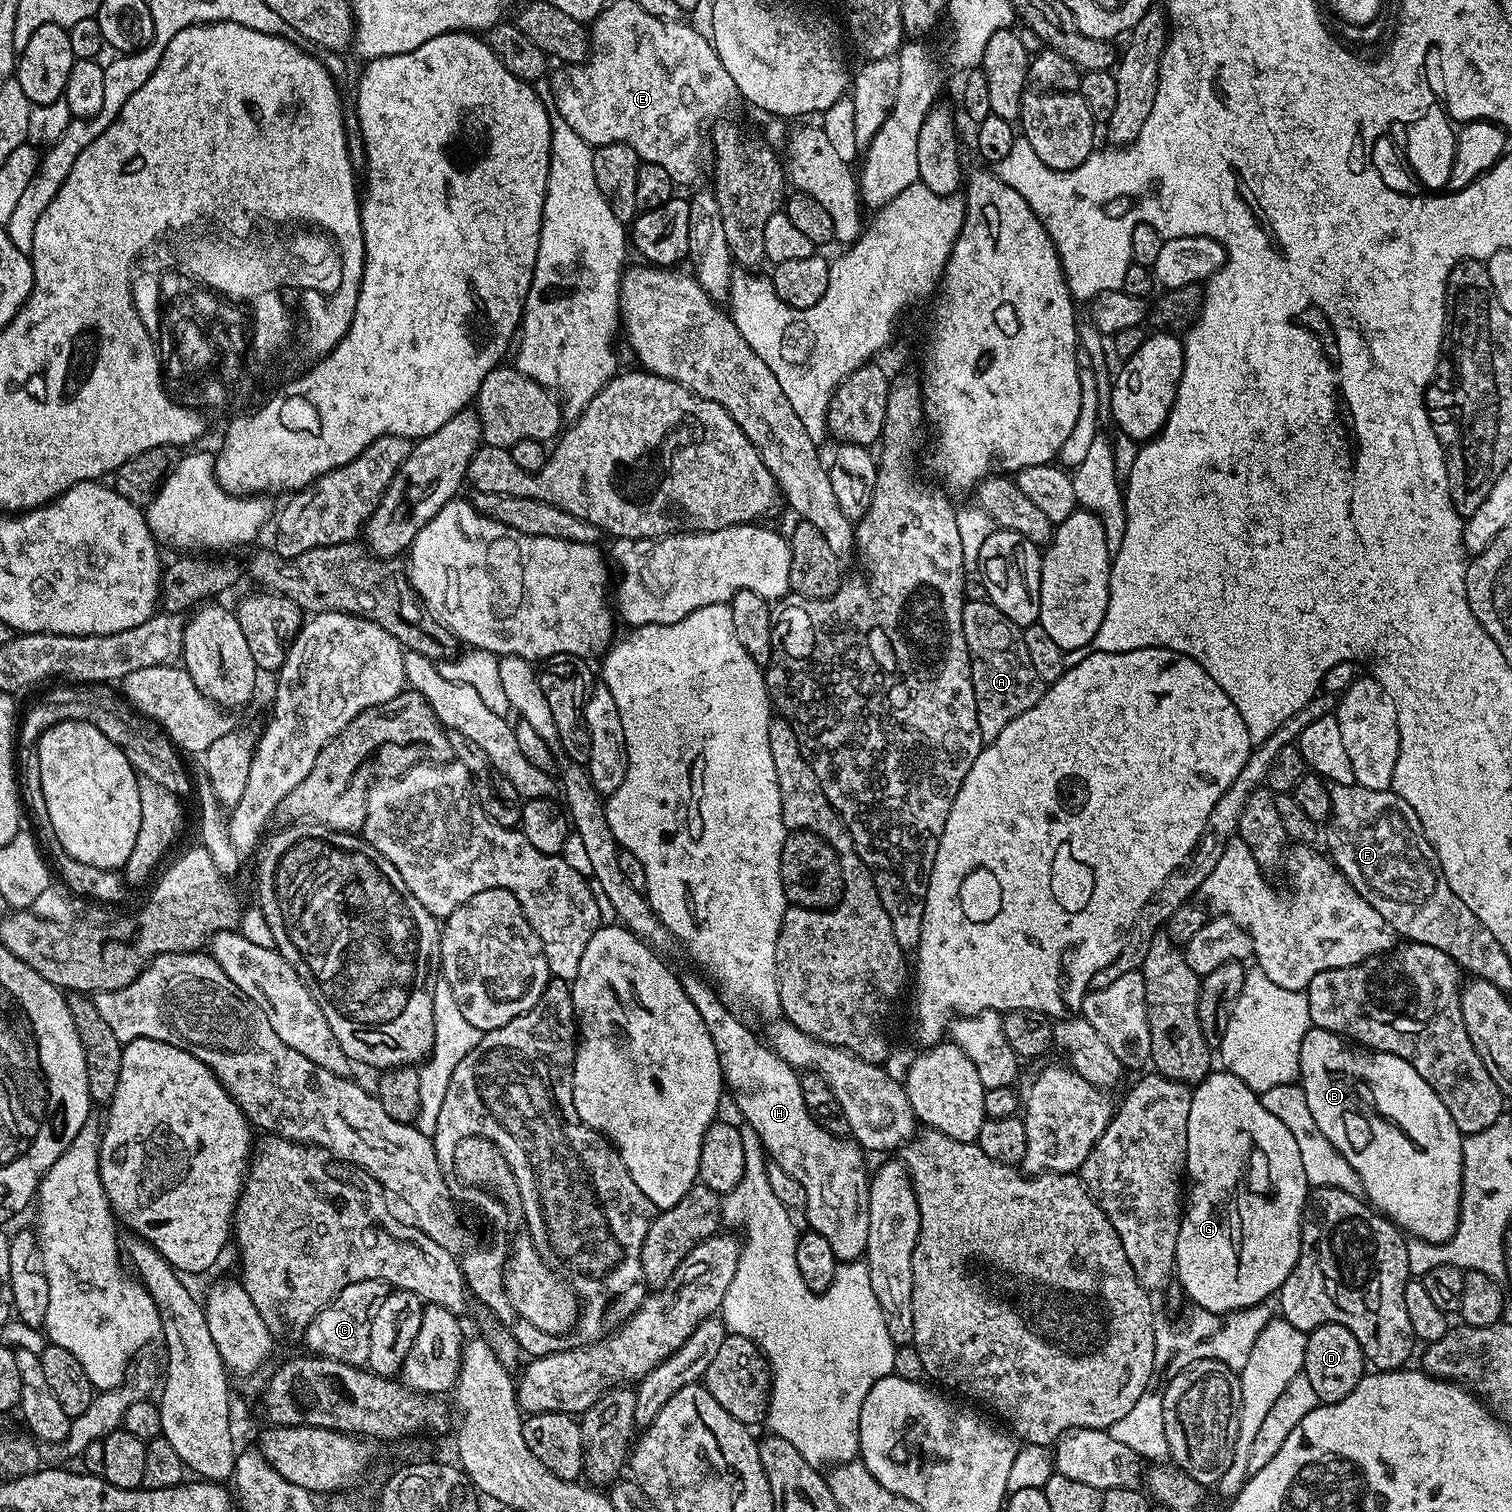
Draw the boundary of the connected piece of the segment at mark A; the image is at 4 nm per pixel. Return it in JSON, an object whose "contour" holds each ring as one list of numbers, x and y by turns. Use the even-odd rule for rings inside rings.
{"contour":[[986,598,965,599,962,610,962,634,966,634,966,646,972,671,972,685,976,695,978,730,982,730,985,744,992,744,998,734,1018,714,1030,710,1044,694,1046,687,1038,670,1030,663,1030,650,1026,650,1021,625,1010,622,998,606]]}

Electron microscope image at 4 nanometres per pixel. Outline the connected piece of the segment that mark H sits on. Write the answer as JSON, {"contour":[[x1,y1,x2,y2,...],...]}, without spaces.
{"contour":[[686,974,680,976,680,984,686,990,686,994,690,998,690,1002,694,1002,694,1010,698,1010,698,1014,702,1014,702,1022,706,1022,706,1030,710,1030,710,1042,714,1042,714,1050,718,1050,718,1062,720,1063,720,1069,724,1075,724,1082,727,1091,732,1092,732,1100,736,1103,736,1108,738,1111,744,1115,743,1123,749,1128,753,1128,758,1134,760,1143,764,1145,765,1153,770,1154,771,1159,778,1166,782,1166,782,1170,786,1170,786,1174,790,1174,790,1178,794,1178,802,1186,802,1190,806,1190,806,1210,807,1210,807,1220,809,1229,818,1234,822,1234,826,1238,826,1242,830,1244,830,1248,834,1251,837,1261,840,1262,852,1262,859,1261,867,1251,868,1240,869,1240,869,1212,868,1212,868,1186,870,1183,870,1168,864,1165,864,1157,866,1157,866,1152,861,1148,854,1139,845,1138,842,1136,836,1136,833,1132,827,1132,821,1124,819,1124,810,1114,810,1110,806,1106,806,1098,804,1097,804,1091,800,1085,800,1076,798,1075,797,1069,791,1067,787,1064,782,1057,773,1052,767,1043,761,1037,756,1037,726,1005,720,1001,721,993,717,991,715,987,707,979,703,980,700,976,686,976]]}

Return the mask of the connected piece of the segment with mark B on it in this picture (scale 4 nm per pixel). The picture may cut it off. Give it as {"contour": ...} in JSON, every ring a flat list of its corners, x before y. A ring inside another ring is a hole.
{"contour":[[1311,1027,1306,1038,1302,1038,1298,1080,1306,1094,1306,1106,1310,1106,1310,1114,1314,1118,1314,1122,1318,1122,1318,1130,1322,1130,1322,1134,1326,1134,1326,1138,1330,1138,1330,1142,1336,1147,1338,1154,1342,1154,1342,1158,1346,1158,1346,1162,1350,1162,1350,1166,1354,1166,1354,1174,1358,1174,1358,1178,1362,1182,1367,1203,1377,1212,1387,1216,1397,1228,1403,1230,1409,1237,1425,1240,1428,1244,1446,1243,1456,1232,1460,1217,1464,1136,1458,1130,1458,1126,1454,1126,1454,1118,1450,1118,1450,1110,1446,1110,1442,1098,1438,1098,1438,1094,1428,1085,1426,1078,1422,1078,1422,1074,1418,1074,1418,1070,1414,1070,1414,1066,1410,1062,1406,1062,1394,1054,1373,1052,1370,1048,1349,1042,1336,1032,1325,1028]]}

